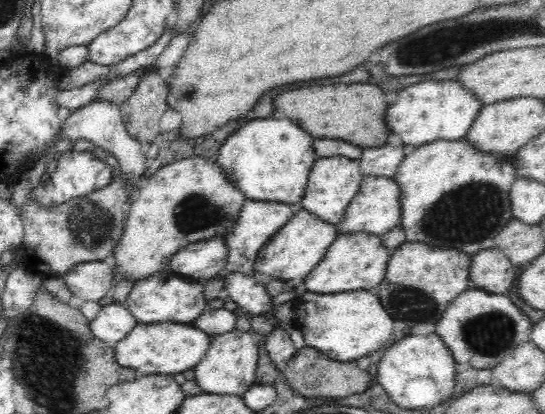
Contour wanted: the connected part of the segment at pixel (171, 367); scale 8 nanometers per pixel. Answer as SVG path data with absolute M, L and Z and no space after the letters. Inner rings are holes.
M162 322L153 324L137 323L126 337L114 346L114 356L118 365L136 371L139 375L167 375L184 373L194 369L204 357L211 344L208 334L193 324Z

